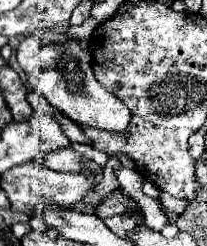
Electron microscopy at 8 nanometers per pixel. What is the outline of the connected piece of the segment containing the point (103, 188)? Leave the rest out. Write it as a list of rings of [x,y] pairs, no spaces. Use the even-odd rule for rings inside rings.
[[[110,157],[108,165],[106,165],[106,169],[104,169],[104,179],[94,187],[94,191],[96,191],[98,195],[102,195],[102,197],[108,197],[108,193],[112,193],[114,189],[120,187],[118,181],[116,181],[116,175],[114,175],[114,171],[112,171],[114,165],[118,165],[118,159],[116,159],[116,157]]]

